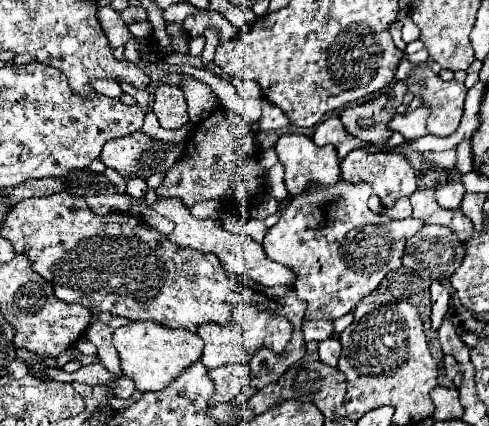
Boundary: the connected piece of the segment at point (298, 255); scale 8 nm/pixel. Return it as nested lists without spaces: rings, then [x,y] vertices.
[[[343,178],[333,188],[309,188],[309,192],[291,198],[279,222],[269,228],[263,240],[265,254],[267,258],[291,268],[297,276],[297,298],[307,302],[305,320],[337,320],[353,312],[353,308],[379,286],[387,272],[401,266],[405,240],[423,228],[423,222],[415,218],[389,220],[387,216],[373,214],[367,206],[369,192],[369,186],[355,186]]]

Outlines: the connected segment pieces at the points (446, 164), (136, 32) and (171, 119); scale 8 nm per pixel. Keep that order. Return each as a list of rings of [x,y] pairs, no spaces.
[[[447,150],[443,152],[427,151],[422,153],[423,157],[432,164],[439,165],[441,169],[453,169],[456,164],[456,151]]]
[[[141,22],[141,24],[129,24],[129,30],[135,38],[145,38],[153,34],[153,24],[151,22]]]
[[[171,84],[159,86],[155,90],[153,112],[159,118],[159,124],[163,128],[167,128],[167,130],[181,128],[189,120],[187,102],[185,102],[181,86],[171,86]]]

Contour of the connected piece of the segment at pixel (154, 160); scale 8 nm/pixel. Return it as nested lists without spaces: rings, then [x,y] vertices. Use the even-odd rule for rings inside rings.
[[[133,132],[123,138],[109,140],[99,158],[105,166],[125,174],[149,178],[153,172],[165,172],[181,156],[181,146],[153,140],[143,132]]]

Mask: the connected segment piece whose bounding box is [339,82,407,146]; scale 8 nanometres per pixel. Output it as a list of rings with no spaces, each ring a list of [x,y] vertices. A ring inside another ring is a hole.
[[[395,82],[387,92],[345,108],[339,118],[349,134],[357,136],[363,142],[381,146],[391,136],[391,130],[385,124],[397,112],[397,106],[403,102],[405,92],[407,86],[403,82]]]

